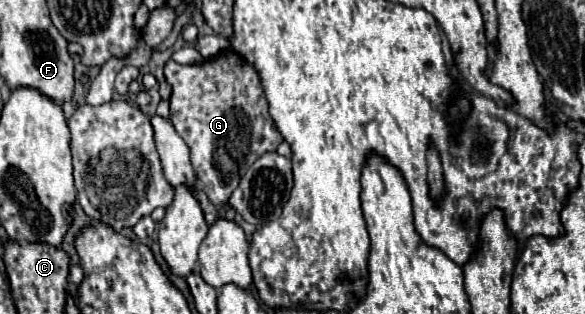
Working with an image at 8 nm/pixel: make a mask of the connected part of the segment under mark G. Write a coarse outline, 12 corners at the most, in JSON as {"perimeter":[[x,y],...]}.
{"perimeter":[[236,52],[170,60],[170,122],[216,212],[282,136]]}

